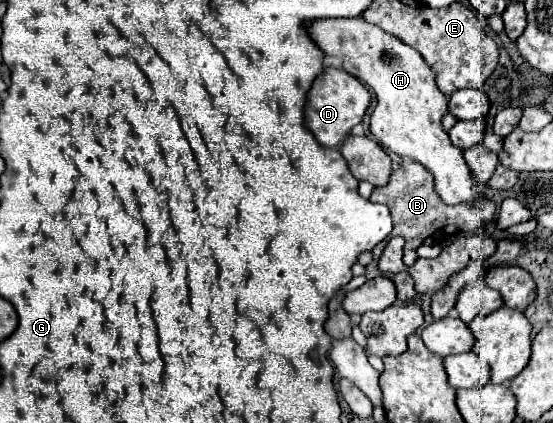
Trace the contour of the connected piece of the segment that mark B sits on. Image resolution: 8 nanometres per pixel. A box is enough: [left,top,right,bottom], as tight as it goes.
[366,160,496,280]

